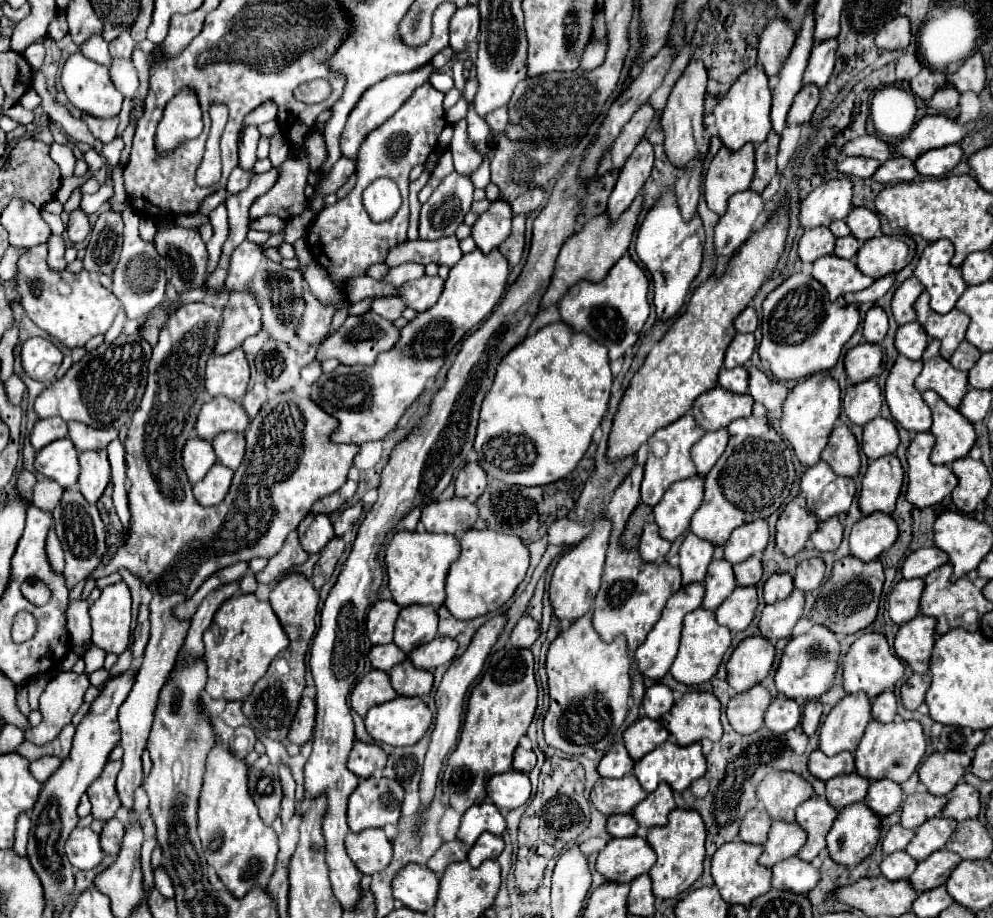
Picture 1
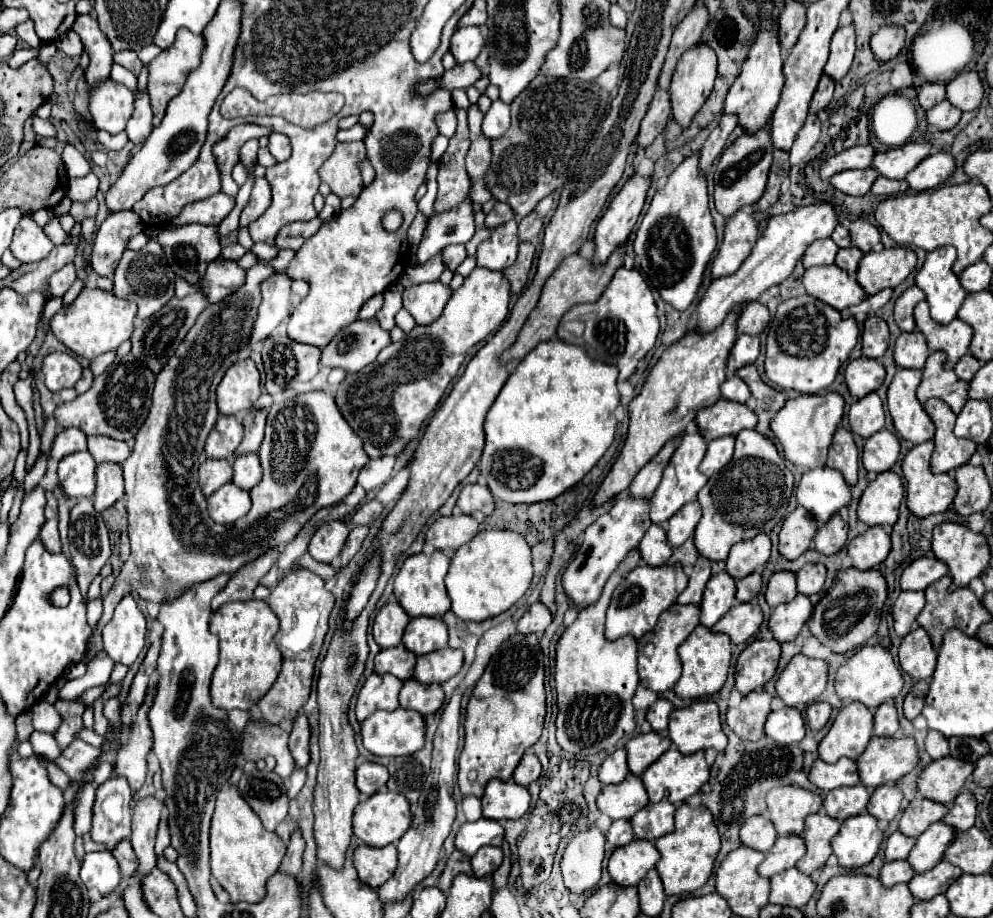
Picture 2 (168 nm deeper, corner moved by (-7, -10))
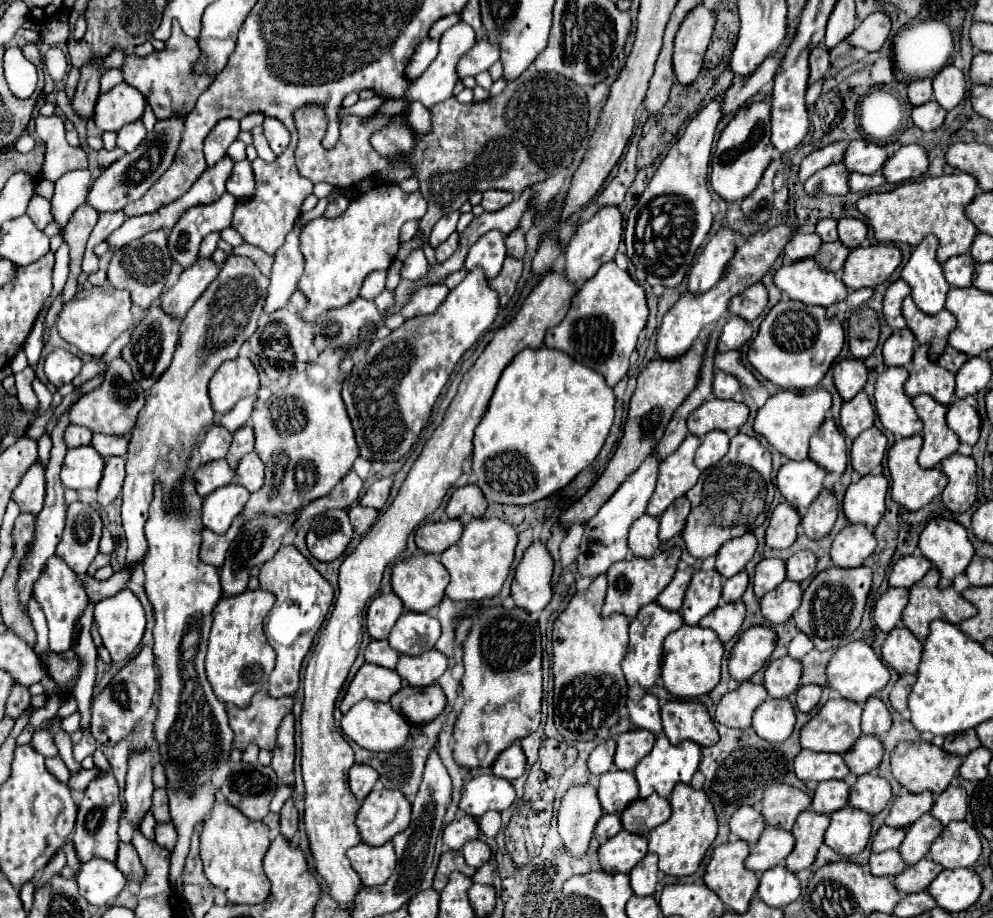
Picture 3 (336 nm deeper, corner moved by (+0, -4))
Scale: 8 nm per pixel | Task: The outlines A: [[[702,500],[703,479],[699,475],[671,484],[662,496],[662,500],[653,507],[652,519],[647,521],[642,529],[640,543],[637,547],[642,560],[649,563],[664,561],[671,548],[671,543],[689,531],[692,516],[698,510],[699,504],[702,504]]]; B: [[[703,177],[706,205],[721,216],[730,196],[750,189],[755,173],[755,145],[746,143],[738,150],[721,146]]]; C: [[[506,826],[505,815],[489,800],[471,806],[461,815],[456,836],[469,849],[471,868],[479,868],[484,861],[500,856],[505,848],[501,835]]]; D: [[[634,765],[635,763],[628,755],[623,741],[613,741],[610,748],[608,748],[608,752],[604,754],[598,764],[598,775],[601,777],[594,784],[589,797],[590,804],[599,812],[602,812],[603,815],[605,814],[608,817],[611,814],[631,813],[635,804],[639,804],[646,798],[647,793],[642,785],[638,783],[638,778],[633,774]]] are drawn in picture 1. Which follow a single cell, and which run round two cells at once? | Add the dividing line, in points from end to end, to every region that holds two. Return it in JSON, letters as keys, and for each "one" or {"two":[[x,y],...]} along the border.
{"A":{"two":[[651,519],[657,525],[658,532],[671,542]]},"B":"one","C":{"two":[[500,836],[486,831],[468,848]]},"D":{"two":[[632,773],[627,772],[620,777],[601,777]]}}

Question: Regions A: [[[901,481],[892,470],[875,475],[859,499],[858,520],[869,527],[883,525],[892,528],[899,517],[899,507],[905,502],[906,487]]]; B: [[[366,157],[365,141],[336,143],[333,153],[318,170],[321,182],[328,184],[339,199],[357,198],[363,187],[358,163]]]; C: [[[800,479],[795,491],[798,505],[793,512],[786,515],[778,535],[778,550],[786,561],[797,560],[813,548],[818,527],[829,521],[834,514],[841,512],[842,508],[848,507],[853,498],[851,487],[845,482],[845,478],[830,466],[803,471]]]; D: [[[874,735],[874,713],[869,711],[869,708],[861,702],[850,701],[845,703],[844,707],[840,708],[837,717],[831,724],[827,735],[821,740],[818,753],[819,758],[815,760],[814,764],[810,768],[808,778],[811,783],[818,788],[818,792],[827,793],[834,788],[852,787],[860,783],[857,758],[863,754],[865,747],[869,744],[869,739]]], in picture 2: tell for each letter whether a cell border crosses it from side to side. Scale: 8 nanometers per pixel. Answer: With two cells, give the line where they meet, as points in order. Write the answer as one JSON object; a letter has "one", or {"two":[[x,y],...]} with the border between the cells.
{"A":"one","B":"one","C":{"two":[[798,505],[802,505],[819,525]]},"D":{"two":[[818,759],[833,763],[843,756],[855,761]]}}

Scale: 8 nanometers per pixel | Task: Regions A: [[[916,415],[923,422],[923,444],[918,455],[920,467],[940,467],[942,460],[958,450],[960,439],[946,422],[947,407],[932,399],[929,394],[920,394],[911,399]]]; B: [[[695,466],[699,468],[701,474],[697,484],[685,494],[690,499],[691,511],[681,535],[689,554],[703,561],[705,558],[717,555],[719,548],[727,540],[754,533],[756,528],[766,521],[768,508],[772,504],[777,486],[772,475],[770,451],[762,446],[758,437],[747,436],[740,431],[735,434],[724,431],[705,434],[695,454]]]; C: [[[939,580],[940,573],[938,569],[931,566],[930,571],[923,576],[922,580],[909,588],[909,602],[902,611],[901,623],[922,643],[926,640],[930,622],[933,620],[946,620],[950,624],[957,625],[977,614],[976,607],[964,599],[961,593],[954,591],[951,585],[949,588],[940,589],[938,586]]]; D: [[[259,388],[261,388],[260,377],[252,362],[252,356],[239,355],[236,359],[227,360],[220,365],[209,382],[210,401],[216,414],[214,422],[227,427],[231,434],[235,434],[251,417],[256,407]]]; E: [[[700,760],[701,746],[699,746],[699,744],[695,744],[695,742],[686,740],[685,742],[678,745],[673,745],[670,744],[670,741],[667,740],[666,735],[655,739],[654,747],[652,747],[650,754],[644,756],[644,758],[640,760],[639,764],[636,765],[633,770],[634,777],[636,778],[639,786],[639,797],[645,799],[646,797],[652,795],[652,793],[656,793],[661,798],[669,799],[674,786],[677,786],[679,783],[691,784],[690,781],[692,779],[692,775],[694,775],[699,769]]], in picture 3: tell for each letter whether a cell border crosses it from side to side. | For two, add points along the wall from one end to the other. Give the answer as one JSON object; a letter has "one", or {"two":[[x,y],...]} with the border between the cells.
{"A":"one","B":{"two":[[731,434],[727,452],[716,463],[701,471]]},"C":"one","D":{"two":[[256,395],[242,397],[227,412],[216,416]]},"E":"one"}

